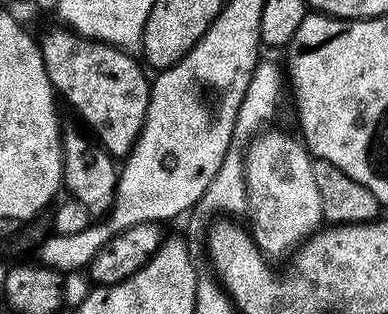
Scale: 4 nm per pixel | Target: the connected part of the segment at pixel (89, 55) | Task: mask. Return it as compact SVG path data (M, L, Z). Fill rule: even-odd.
M48 31L44 39L39 40L39 44L46 65L46 73L50 77L53 88L58 92L59 98L63 102L65 99L70 106L76 107L77 113L90 126L96 127L95 138L99 146L106 148L113 157L127 157L132 152L132 144L140 136L140 127L144 124L143 116L148 108L150 78L148 79L149 72L142 66L141 60L131 59L128 56L131 54L127 50L112 47L108 43L85 39L80 33L71 35L68 31Z

